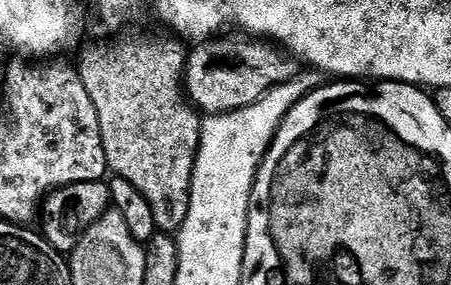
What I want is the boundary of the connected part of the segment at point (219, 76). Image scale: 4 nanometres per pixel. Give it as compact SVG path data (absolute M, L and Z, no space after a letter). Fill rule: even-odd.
M224 34L193 48L187 55L183 87L193 108L208 116L257 104L271 88L290 82L298 74L297 61L275 43L244 34Z

